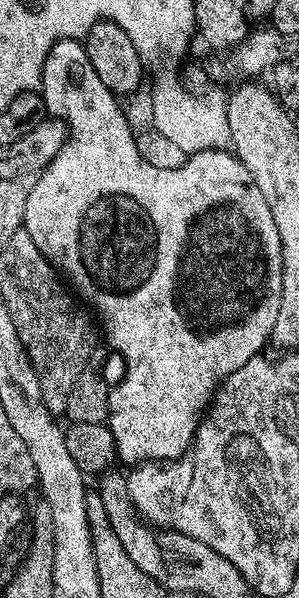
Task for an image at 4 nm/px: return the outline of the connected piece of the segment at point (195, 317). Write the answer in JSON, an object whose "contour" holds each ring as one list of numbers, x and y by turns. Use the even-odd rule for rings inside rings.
{"contour":[[62,38,57,44,53,44,53,48,49,48,49,56,45,56,43,65,41,93,48,115,61,118,67,123,67,139,61,152,57,152,55,159,39,175,37,184,33,187,33,192,25,203,22,229,27,230,29,236,33,236,33,244,37,244,37,248,56,271,62,272,65,278,67,273,66,281,95,305,102,333,103,330,107,333,108,344,123,357,123,362,127,365,123,379,116,386,114,383,110,387,107,413,118,461,128,462,127,466,132,468,142,462,182,458,192,449,195,431,199,429,199,423,211,399,215,397,215,391,250,358,260,357,264,353,263,345,267,346,271,341,271,333,280,311,282,288,282,248,277,225,261,189,257,188,249,169,245,168,245,164,234,153,227,150,206,150,190,155,179,168,153,168,147,163,138,152,136,131,131,131,131,126,119,107,120,99,113,92,109,92,109,88,105,88,105,83,97,77,93,64,89,64,87,47,80,39]]}

